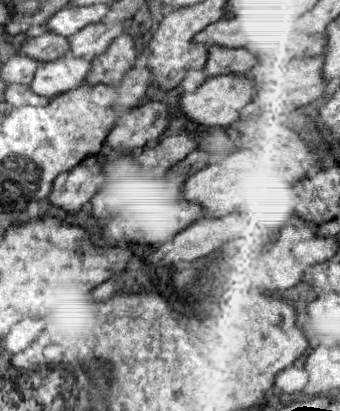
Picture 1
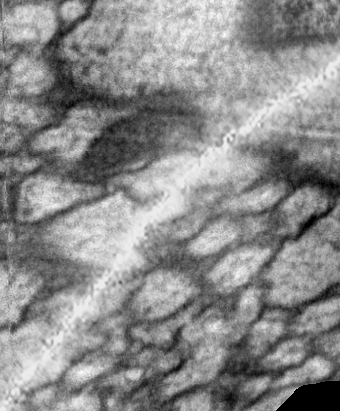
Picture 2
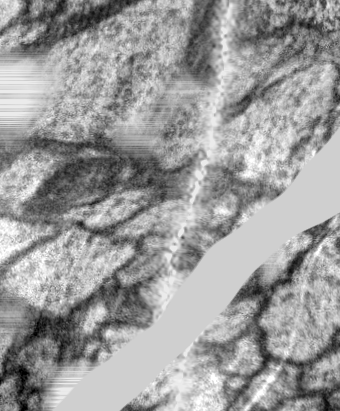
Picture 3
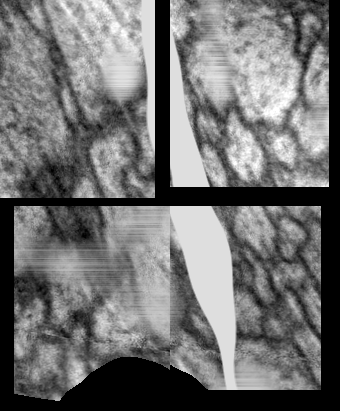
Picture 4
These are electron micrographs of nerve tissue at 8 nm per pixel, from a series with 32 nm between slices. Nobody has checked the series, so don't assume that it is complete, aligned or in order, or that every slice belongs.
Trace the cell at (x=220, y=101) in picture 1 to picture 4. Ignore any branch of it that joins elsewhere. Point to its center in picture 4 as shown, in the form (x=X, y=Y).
(x=251, y=227)

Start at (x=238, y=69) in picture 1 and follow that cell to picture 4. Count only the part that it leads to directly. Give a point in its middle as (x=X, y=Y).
(x=291, y=235)

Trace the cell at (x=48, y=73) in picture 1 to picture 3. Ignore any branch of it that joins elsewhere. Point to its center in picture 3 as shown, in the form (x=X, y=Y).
(x=336, y=366)

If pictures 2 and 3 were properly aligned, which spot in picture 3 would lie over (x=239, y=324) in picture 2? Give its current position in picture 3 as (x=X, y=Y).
(x=242, y=371)

